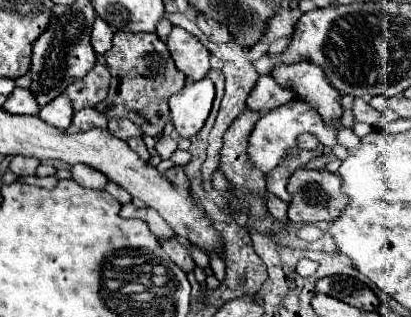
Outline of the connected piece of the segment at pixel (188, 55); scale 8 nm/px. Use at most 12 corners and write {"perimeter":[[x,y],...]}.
{"perimeter":[[173,26],[167,48],[189,78],[209,72],[209,50]]}

